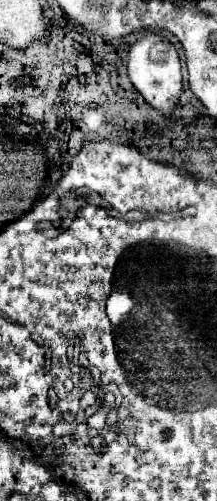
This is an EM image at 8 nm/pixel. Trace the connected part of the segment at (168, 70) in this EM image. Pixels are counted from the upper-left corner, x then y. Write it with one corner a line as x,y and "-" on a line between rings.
148,34
140,38
128,50
128,76
134,88
144,96
144,100
162,114
168,114
176,108
178,96
182,92
182,72
180,58
176,48
160,34

